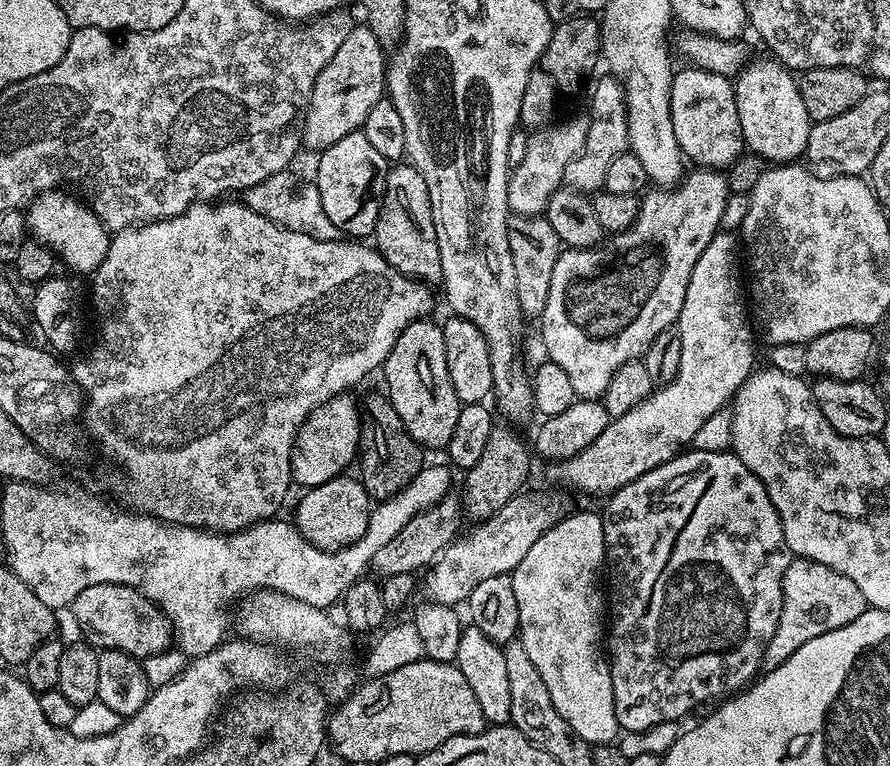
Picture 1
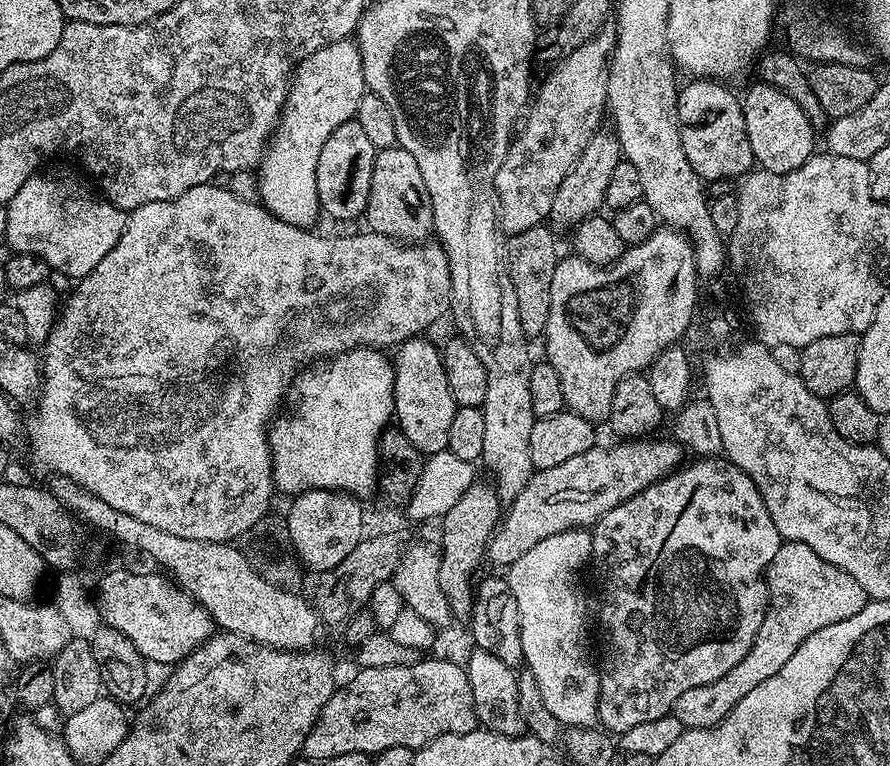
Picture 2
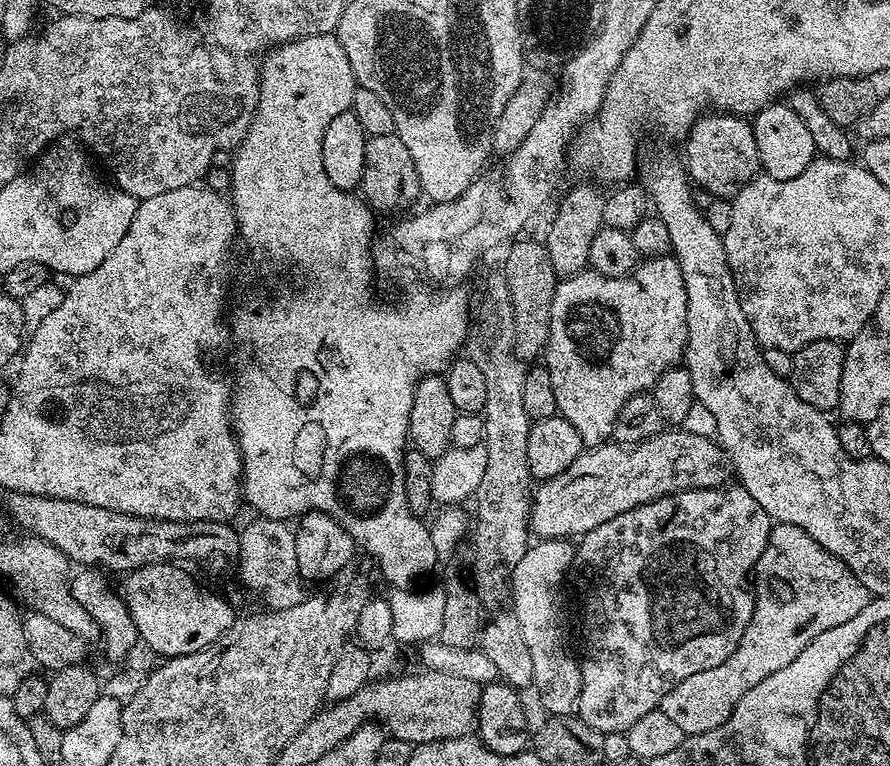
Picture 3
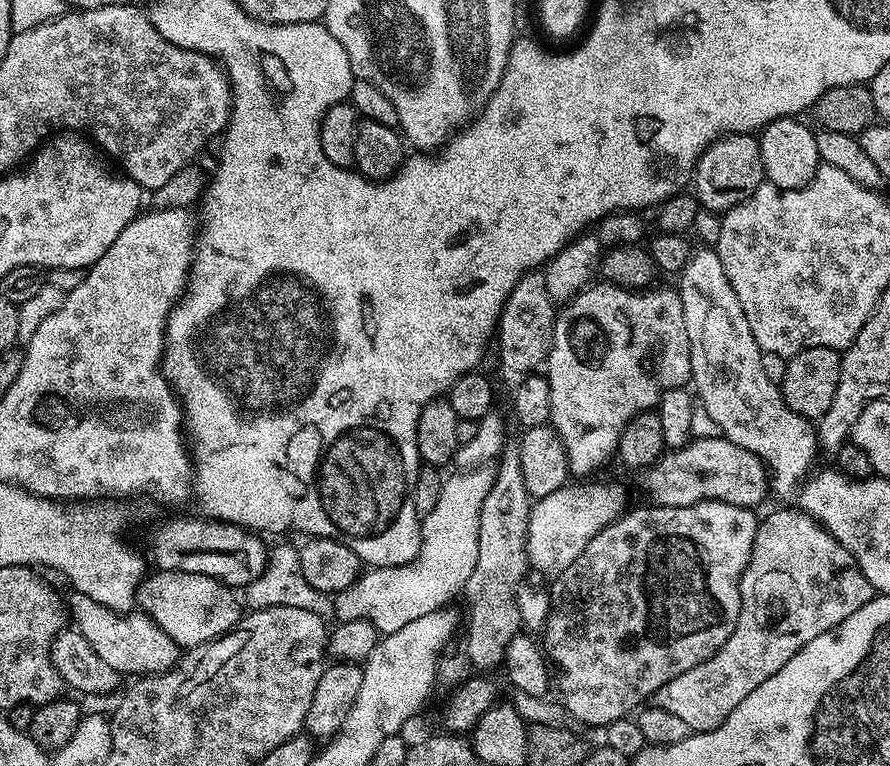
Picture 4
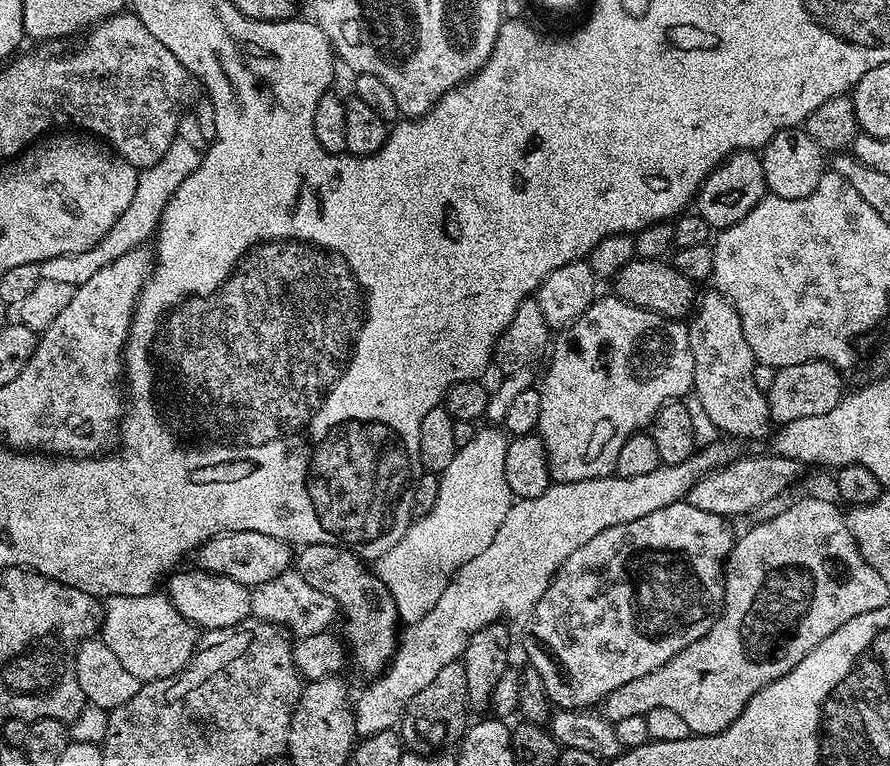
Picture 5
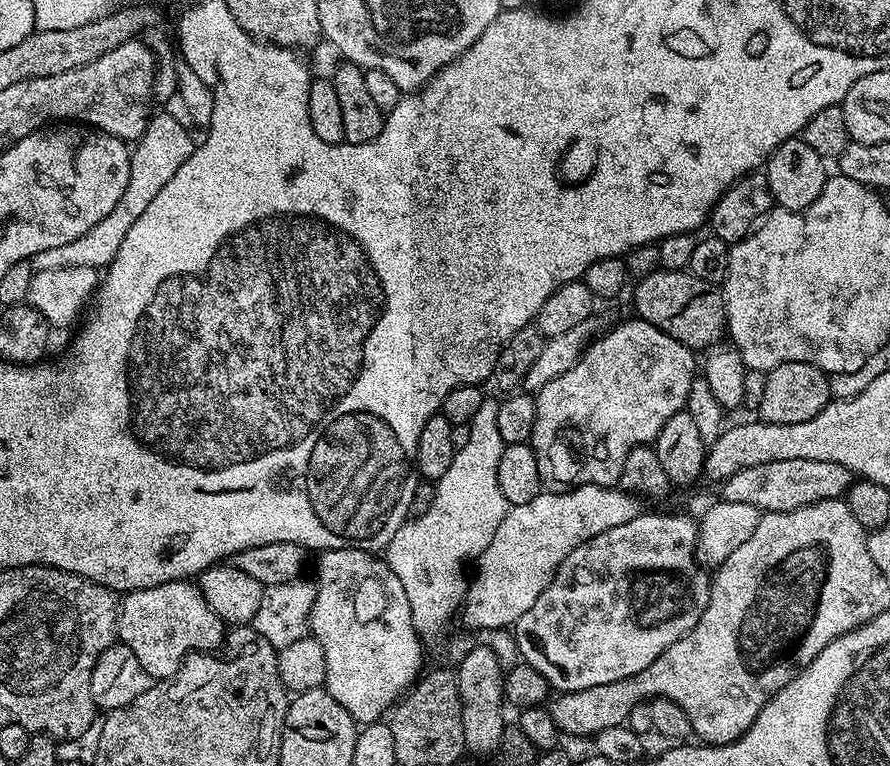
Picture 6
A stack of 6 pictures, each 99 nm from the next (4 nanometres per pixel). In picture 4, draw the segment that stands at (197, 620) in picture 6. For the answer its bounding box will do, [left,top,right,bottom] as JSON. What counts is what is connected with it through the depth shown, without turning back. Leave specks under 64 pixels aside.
[66,591,182,678]

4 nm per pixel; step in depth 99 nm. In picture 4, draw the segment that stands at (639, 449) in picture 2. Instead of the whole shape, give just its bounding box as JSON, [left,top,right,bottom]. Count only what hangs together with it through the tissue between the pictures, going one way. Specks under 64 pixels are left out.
[643,438,770,509]

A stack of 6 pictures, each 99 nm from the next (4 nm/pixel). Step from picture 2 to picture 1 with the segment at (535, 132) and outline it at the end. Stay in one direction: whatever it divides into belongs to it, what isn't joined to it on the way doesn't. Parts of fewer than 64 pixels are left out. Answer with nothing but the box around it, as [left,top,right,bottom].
[508,120,588,216]

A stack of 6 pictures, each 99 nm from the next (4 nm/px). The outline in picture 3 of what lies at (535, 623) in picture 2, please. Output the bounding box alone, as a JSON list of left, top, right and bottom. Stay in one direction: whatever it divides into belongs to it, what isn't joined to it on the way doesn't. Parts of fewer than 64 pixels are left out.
[514,539,582,716]

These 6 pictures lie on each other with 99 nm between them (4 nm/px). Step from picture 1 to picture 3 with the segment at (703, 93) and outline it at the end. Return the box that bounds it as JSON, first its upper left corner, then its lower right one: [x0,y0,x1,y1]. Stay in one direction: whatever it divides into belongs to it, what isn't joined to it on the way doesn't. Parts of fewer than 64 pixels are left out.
[683,114,761,197]

